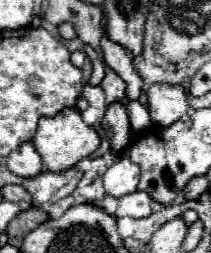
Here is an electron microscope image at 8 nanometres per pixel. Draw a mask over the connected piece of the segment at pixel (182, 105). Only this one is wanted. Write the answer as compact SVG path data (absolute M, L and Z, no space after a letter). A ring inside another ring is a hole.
M150 85L146 89L148 111L156 125L168 127L174 121L190 121L190 105L188 95L182 85Z

